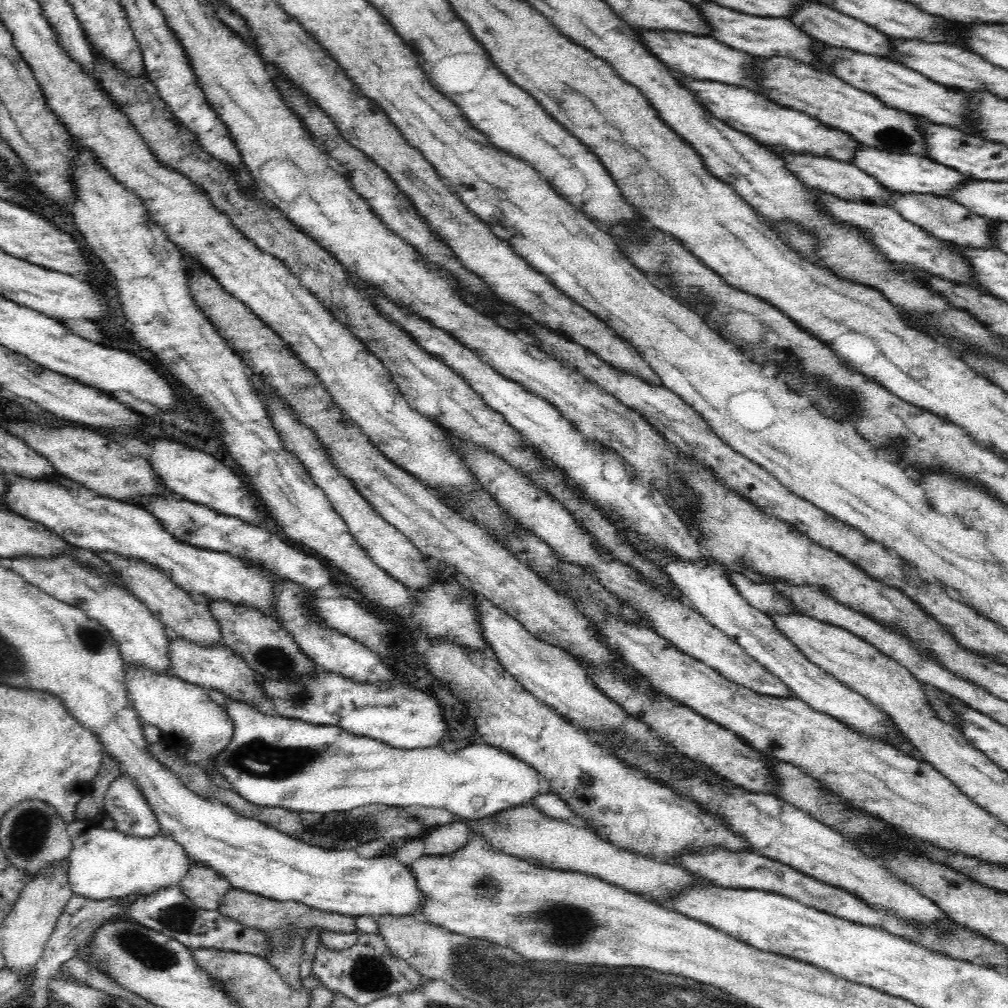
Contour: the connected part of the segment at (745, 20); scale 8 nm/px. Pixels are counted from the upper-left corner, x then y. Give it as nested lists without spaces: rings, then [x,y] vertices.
[[[706,2],[698,7],[709,24],[715,29],[715,40],[721,44],[734,48],[735,50],[746,52],[758,59],[774,59],[782,57],[795,60],[798,64],[806,64],[814,68],[814,71],[824,75],[834,75],[830,65],[826,65],[815,52],[815,40],[807,32],[797,28],[790,19],[778,19],[773,17],[758,17],[723,8],[714,2]]]

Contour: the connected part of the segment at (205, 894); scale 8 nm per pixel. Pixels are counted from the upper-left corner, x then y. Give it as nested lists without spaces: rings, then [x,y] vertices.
[[[190,864],[186,876],[179,882],[179,889],[182,894],[192,901],[192,904],[200,910],[217,910],[218,901],[231,889],[230,883],[218,876],[213,870],[201,864]]]

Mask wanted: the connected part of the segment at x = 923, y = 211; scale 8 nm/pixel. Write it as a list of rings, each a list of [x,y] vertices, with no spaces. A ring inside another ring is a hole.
[[[892,194],[892,208],[896,209],[904,219],[914,222],[920,228],[933,234],[939,239],[954,244],[959,248],[972,248],[976,250],[998,250],[1000,245],[996,238],[996,228],[992,221],[984,216],[972,212],[969,208],[952,199],[938,198],[929,194]]]

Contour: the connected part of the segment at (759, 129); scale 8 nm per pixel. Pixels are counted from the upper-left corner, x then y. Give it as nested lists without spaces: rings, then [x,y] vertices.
[[[679,76],[679,80],[685,84],[685,88],[696,94],[702,105],[716,118],[729,124],[733,129],[750,135],[760,145],[767,145],[786,155],[828,157],[838,162],[854,163],[857,153],[863,148],[850,133],[828,126],[806,112],[783,107],[768,100],[764,95],[732,85],[690,81],[682,76]]]

